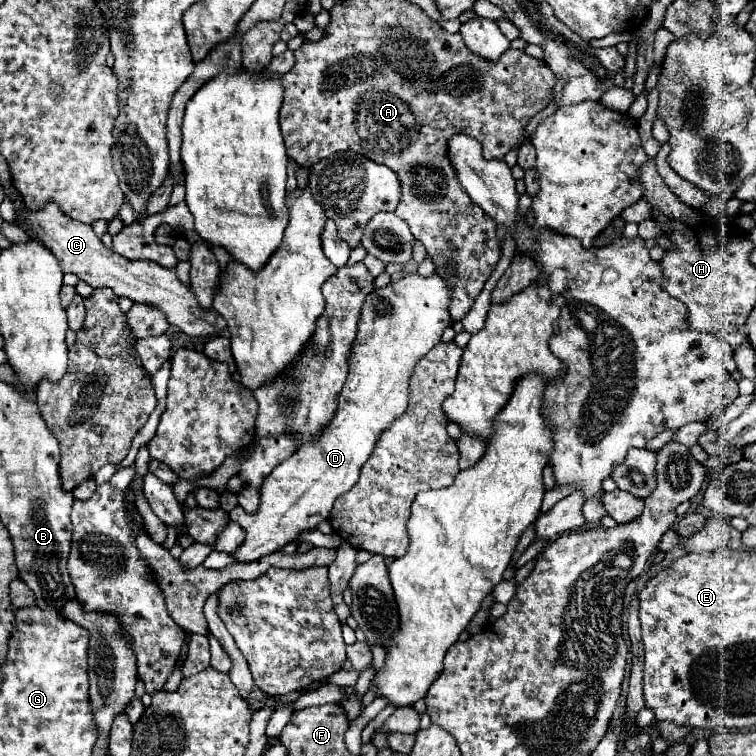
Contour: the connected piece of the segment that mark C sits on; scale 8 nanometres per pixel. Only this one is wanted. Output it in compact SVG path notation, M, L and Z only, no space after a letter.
M53 202L45 204L45 208L41 210L23 206L21 212L15 214L15 222L25 230L31 230L31 234L35 234L47 248L51 248L51 252L61 260L63 272L79 276L79 280L87 282L93 288L111 288L119 298L125 296L133 302L153 304L155 308L161 308L169 324L177 326L189 336L215 336L227 326L217 310L203 310L199 306L189 286L179 282L175 270L163 268L151 260L125 260L123 256L117 256L117 252L103 246L101 238L97 238L89 224L81 224L71 216L65 216L65 212L61 212L61 208L57 208L57 204Z

